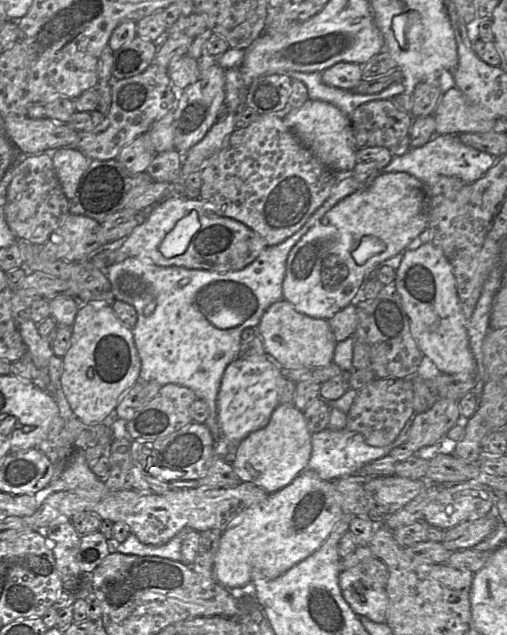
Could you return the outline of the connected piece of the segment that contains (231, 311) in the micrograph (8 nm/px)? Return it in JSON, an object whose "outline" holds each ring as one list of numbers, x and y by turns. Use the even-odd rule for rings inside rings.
{"outline":[[338,174,339,179,325,202,309,217,305,224,282,243,267,246,248,266,238,271,226,273,212,272,183,267,161,267,149,260,129,257,105,270,116,301,133,306,137,312,137,322,132,328,136,349,141,360,141,370,137,382,157,382,161,386,177,384,194,391,197,399,204,400,210,410,205,425,211,432,211,411,217,409,217,396,227,366,239,354,241,335,246,328,257,328,264,312,275,302,283,299,283,281,286,262,291,249,301,237,313,227,323,215,340,200,365,187,352,174]]}

